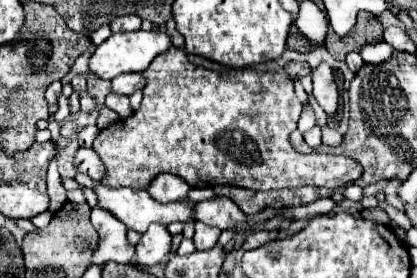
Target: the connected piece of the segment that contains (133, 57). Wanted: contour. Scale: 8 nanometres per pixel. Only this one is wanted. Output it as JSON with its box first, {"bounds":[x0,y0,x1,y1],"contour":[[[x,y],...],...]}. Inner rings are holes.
{"bounds":[89,29,173,79],"contour":[[[139,29],[139,31],[131,31],[131,33],[115,33],[95,49],[95,53],[89,61],[89,67],[91,67],[91,73],[95,73],[101,79],[113,79],[123,73],[141,73],[147,65],[151,65],[151,61],[157,55],[161,55],[163,51],[167,51],[171,47],[173,47],[171,37],[165,31],[155,33],[155,31]]]}

